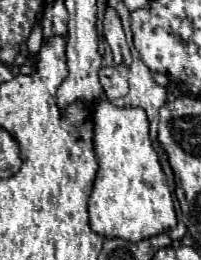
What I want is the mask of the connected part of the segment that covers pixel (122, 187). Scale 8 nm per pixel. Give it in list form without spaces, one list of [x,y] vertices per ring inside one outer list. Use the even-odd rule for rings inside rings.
[[[102,99],[92,115],[94,151],[98,157],[98,173],[88,201],[90,227],[104,237],[120,237],[126,241],[146,239],[176,225],[176,213],[166,175],[152,147],[148,133],[148,117],[140,107],[116,107]]]

